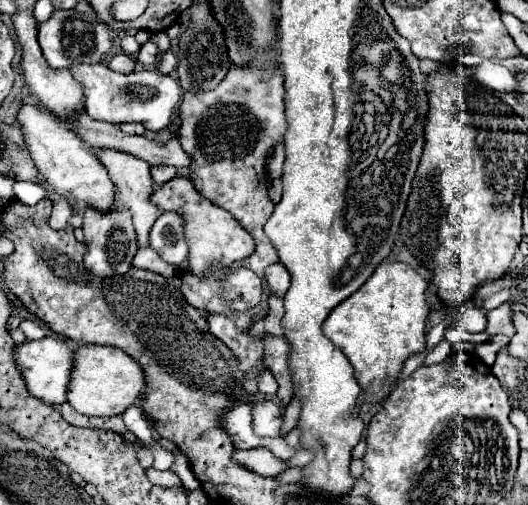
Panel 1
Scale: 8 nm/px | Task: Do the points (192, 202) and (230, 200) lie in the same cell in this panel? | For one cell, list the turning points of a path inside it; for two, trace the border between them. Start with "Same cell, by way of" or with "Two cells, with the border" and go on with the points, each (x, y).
Two cells, with the border (190, 178), (194, 182), (194, 187), (204, 199), (231, 213), (231, 216), (254, 238), (254, 253), (243, 261), (235, 262), (232, 267)

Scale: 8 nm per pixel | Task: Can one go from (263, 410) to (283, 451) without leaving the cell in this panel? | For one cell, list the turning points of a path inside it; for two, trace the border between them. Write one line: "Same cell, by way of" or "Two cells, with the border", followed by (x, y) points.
Two cells, with the border (249, 403), (253, 409), (252, 427), (254, 433), (256, 435), (259, 435), (260, 437), (282, 439)

